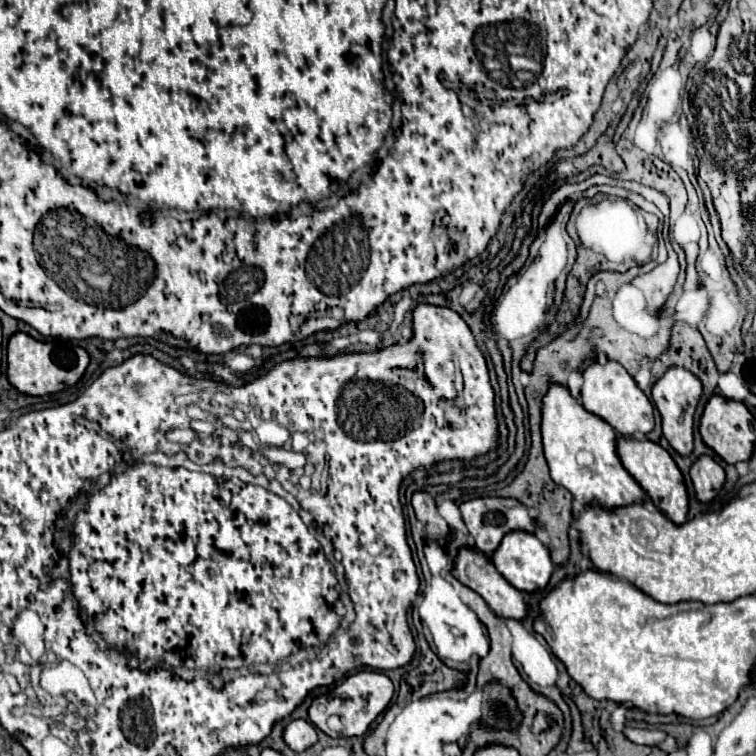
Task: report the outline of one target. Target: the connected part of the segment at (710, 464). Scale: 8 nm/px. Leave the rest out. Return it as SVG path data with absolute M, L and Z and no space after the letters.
M700 457L692 469L690 469L690 479L694 485L696 499L702 503L712 501L718 491L722 489L724 483L724 469L712 459L712 457Z

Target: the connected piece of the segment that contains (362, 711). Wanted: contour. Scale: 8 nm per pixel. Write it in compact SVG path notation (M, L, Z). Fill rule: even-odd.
M358 671L358 673L350 675L350 677L346 677L340 685L332 687L328 693L314 697L312 703L310 703L308 715L310 715L310 721L318 729L328 733L330 737L340 737L340 735L344 735L344 737L360 737L360 735L366 733L368 725L388 707L392 695L394 695L394 685L384 673L380 673L380 671ZM330 715L338 715L342 719L342 725L344 725L342 733L332 731L328 727L328 717Z

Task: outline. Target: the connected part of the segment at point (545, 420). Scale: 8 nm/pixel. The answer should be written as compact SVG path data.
M556 381L548 383L548 391L542 397L542 423L540 423L540 431L542 431L542 443L544 443L544 455L550 467L550 477L566 487L572 497L576 501L580 501L582 505L588 503L598 503L606 509L610 507L622 507L626 503L634 503L640 501L644 497L642 487L634 481L634 477L622 467L618 455L616 455L616 431L610 423L606 423L602 417L586 411L580 401L576 397L570 395L568 387Z

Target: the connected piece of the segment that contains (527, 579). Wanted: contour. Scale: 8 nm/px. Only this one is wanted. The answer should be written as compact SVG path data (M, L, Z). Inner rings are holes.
M510 531L504 535L502 543L498 545L498 549L492 555L492 561L498 569L498 573L516 589L520 591L536 591L536 589L544 589L550 581L554 563L550 559L548 549L544 547L544 543L534 535L534 533L526 533L526 531Z

